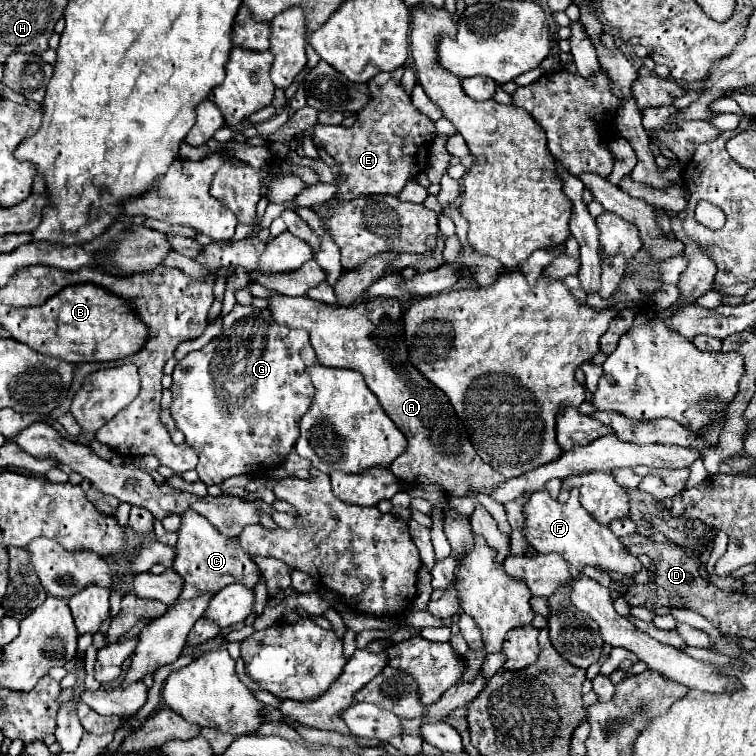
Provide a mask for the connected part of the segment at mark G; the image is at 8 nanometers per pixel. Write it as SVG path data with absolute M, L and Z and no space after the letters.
M236 303L222 319L222 333L206 347L188 353L178 361L172 373L172 419L186 435L186 443L198 451L198 475L206 485L220 483L234 475L264 475L280 467L296 445L300 435L298 421L312 403L314 385L306 373L308 365L316 363L308 333L290 329L272 319L268 309Z

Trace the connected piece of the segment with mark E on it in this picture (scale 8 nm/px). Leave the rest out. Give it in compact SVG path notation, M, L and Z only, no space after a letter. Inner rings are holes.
M404 67L378 73L368 81L372 101L364 111L358 112L354 127L346 129L342 125L334 127L322 123L312 127L314 145L332 155L342 165L342 177L346 177L346 181L336 183L340 189L336 199L354 199L364 193L398 195L410 177L426 169L428 147L436 137L436 129L426 115L414 111L410 95L400 87L402 73Z

